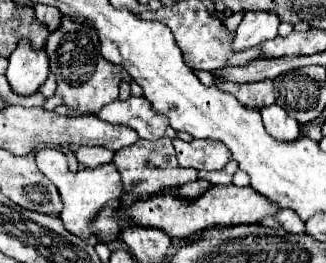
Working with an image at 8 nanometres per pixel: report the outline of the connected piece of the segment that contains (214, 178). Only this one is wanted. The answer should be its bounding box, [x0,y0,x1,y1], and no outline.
[199,170,231,184]

